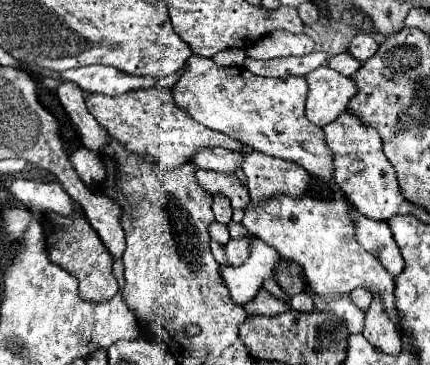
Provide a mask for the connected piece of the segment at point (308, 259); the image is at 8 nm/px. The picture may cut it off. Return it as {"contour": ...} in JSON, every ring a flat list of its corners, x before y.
{"contour":[[277,195,267,203,263,201,259,207,247,209,243,225,251,235,275,247,283,257,299,263,309,281,309,289,317,295,331,299,331,295,349,295,353,289,363,287,383,299,391,321,397,323,393,297,395,281,377,261,377,257,367,253,355,241,353,221,349,219,345,201,339,195,335,197,335,203,325,203,311,195,305,195,301,199]]}

